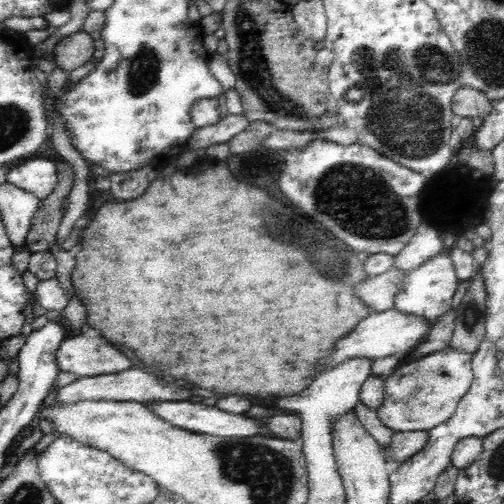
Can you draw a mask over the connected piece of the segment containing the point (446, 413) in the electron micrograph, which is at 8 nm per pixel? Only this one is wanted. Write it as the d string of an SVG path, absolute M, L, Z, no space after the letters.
M446 347L433 352L422 360L402 360L388 374L384 383L384 400L376 408L376 414L381 426L387 430L429 431L436 425L448 420L457 408L460 399L468 392L472 384L472 355L460 352L459 349Z

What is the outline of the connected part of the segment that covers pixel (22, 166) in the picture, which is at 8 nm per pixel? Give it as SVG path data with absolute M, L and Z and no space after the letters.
M36 157L16 164L8 172L8 183L42 200L52 194L54 186L58 184L56 163Z

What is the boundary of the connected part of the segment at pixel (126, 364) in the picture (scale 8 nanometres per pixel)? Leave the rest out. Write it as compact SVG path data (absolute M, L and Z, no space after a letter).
M69 334L56 351L58 369L76 376L88 377L118 374L128 370L132 362L104 338L88 338Z

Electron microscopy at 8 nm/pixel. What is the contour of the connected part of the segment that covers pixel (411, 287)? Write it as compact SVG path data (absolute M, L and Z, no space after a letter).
M441 250L422 266L406 273L400 290L395 296L394 308L406 315L436 321L448 309L452 308L452 297L458 288L456 268L449 250Z

